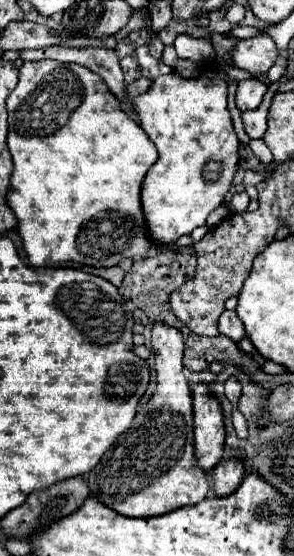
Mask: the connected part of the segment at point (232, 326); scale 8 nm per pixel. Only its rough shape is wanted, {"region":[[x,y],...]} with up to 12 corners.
{"region":[[232,310],[220,316],[220,334],[236,344],[244,338],[244,324]]}

